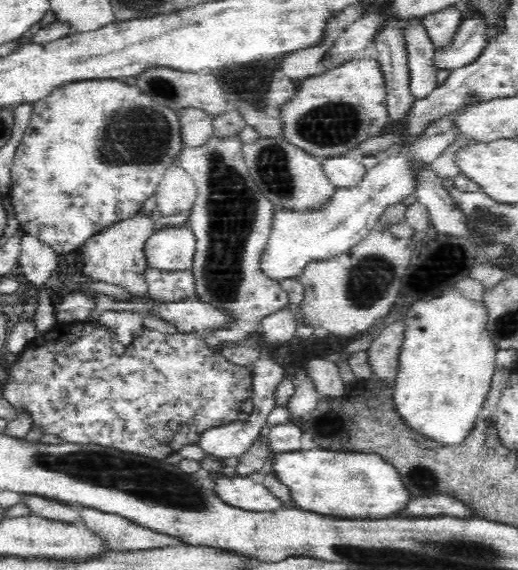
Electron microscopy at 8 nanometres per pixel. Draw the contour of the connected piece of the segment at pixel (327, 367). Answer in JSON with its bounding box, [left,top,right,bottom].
[305,357,347,398]

